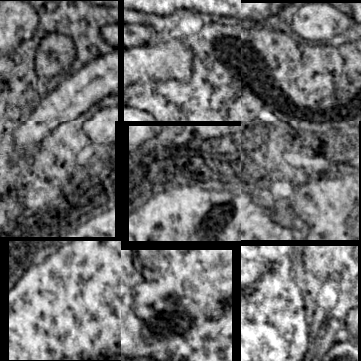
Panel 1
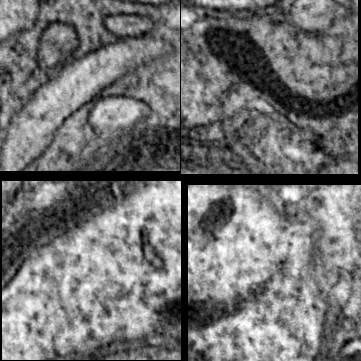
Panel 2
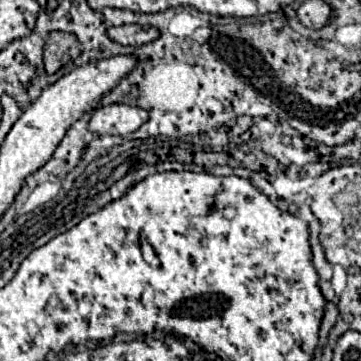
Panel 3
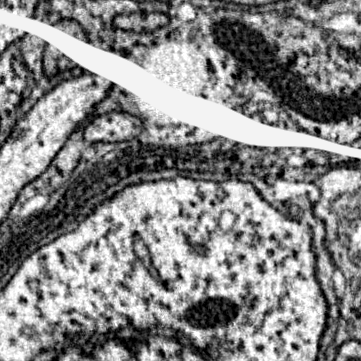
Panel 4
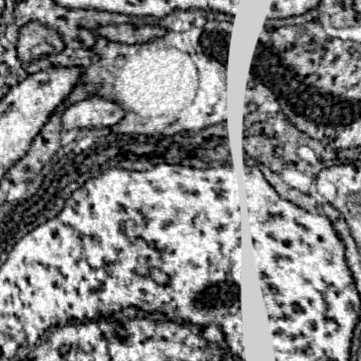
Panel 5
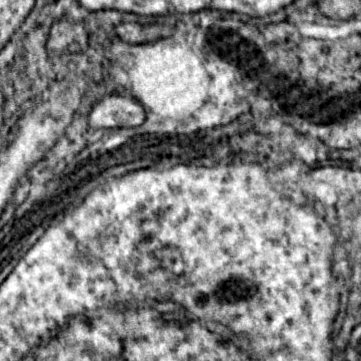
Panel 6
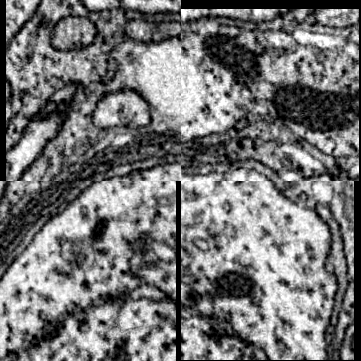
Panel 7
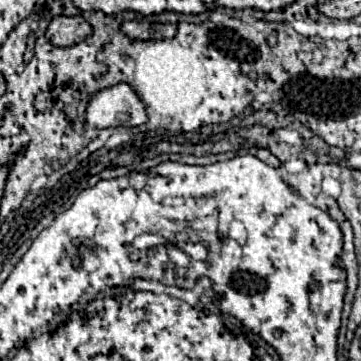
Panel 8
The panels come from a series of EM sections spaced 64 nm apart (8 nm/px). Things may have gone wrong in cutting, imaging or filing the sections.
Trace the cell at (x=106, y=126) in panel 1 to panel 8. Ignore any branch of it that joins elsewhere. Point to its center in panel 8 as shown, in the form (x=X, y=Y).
(x=117, y=106)

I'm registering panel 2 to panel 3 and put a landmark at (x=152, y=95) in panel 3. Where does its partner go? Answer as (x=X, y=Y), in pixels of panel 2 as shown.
(x=151, y=85)

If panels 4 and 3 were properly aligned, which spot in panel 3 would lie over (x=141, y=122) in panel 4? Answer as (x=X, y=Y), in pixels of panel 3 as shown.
(x=145, y=112)

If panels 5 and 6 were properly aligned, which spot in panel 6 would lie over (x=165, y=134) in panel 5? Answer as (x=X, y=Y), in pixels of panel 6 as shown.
(x=183, y=135)

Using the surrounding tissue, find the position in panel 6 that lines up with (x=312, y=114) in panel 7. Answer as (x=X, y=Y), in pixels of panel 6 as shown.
(x=315, y=106)

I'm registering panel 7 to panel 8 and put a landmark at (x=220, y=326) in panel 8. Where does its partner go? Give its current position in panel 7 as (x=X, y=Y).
(x=213, y=325)

